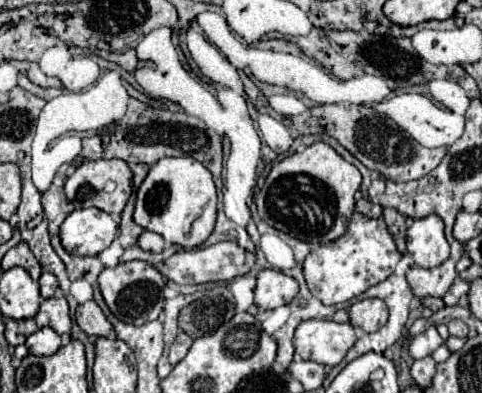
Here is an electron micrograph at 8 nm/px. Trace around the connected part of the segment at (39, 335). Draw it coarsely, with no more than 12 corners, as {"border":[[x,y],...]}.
{"border":[[40,328],[26,340],[32,356],[52,356],[62,338]]}

